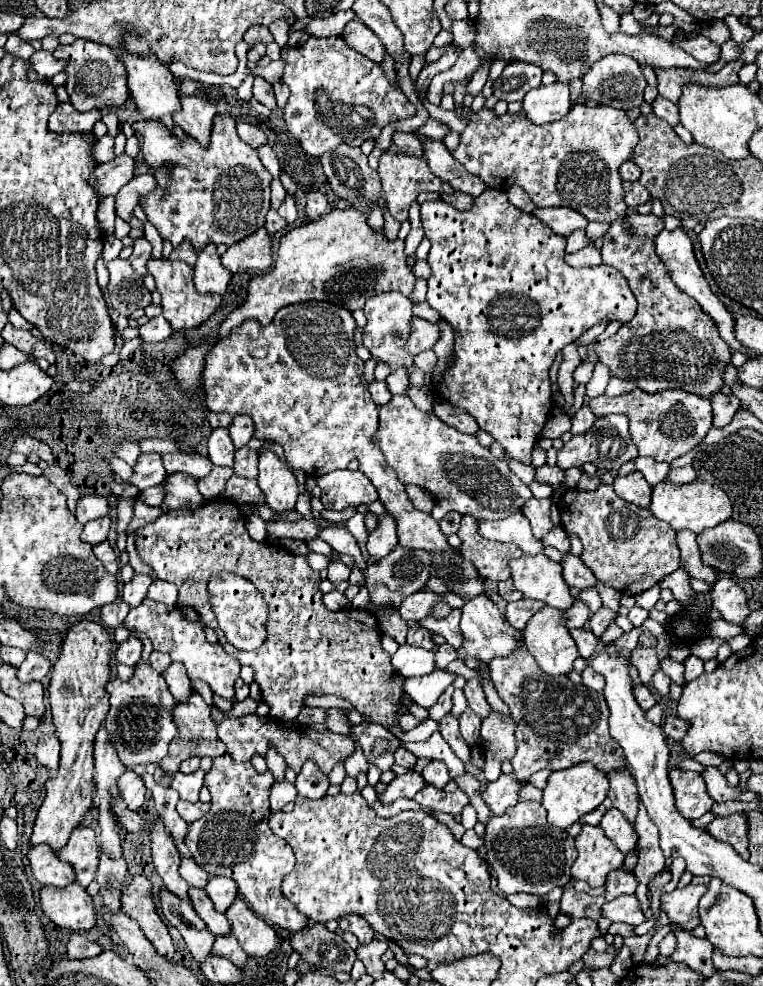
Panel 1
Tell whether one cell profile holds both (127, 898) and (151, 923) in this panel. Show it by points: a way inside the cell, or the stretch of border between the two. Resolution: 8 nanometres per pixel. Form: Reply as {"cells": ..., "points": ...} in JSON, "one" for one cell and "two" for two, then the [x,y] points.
{"cells":"one","points":[[139,907]]}

